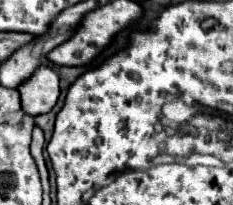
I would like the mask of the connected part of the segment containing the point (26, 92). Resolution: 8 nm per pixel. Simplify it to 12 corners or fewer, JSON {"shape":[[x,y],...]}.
{"shape":[[42,64],[18,86],[26,114],[46,114],[60,96],[58,74]]}

